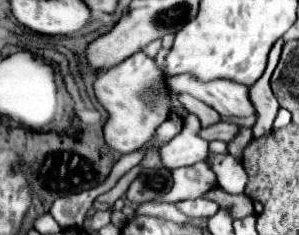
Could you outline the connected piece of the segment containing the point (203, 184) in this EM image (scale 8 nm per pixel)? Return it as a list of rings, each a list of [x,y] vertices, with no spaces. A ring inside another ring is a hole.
[[[201,161],[193,165],[191,169],[173,169],[173,189],[167,191],[165,195],[153,199],[153,201],[163,201],[163,203],[177,203],[183,199],[193,199],[193,197],[203,197],[207,191],[217,187],[215,173],[211,167]]]

